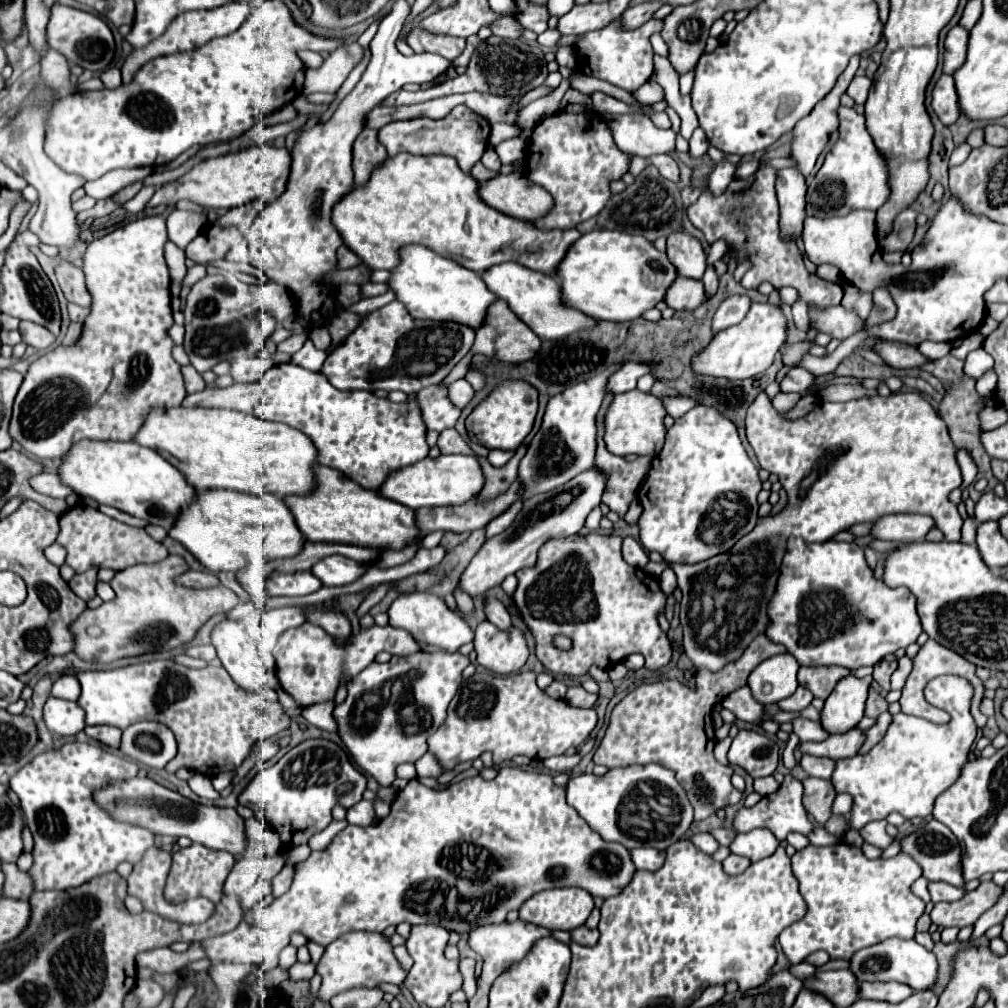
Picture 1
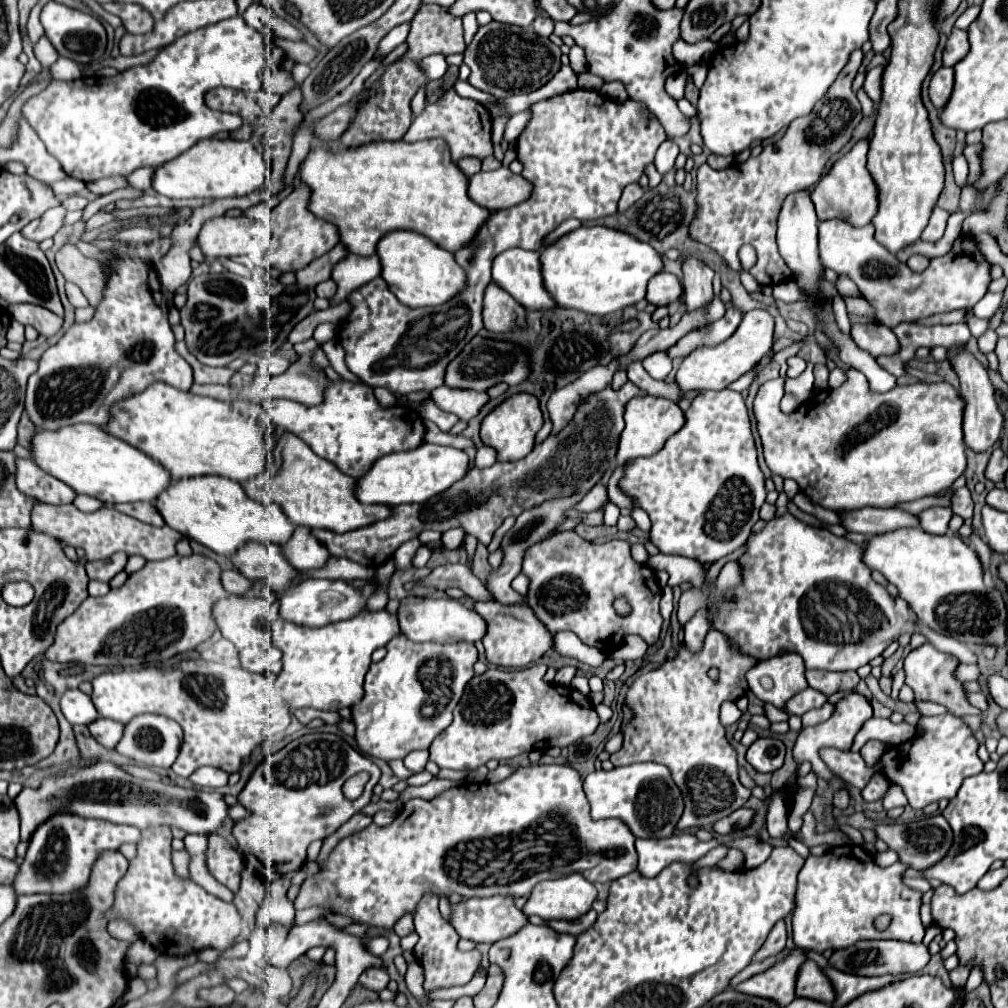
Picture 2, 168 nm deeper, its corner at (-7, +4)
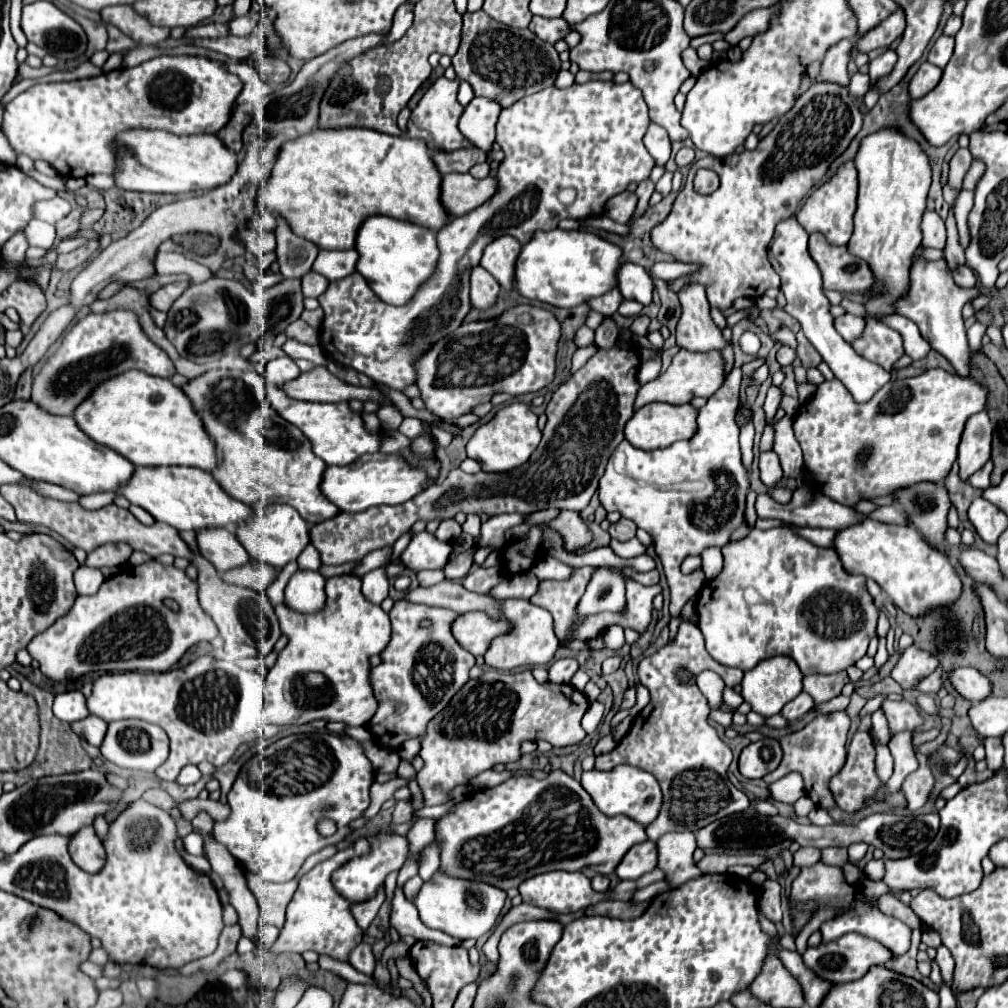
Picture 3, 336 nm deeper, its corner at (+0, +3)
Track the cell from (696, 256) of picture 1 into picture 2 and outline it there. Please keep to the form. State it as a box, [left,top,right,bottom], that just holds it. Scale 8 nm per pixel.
[683,258,713,312]

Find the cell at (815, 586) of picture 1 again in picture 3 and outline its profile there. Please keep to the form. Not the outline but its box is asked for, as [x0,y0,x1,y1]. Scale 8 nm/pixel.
[698,525,878,675]

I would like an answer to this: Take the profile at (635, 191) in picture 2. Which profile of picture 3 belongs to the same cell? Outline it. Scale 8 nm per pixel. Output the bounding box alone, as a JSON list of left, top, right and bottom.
[606,191,636,223]

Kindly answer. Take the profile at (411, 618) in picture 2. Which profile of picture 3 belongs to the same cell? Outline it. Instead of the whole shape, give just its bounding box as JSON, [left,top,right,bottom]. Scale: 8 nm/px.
[452,611,510,655]

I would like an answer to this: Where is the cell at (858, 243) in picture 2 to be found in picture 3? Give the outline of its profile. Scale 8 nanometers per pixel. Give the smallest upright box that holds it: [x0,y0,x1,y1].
[810,233,874,291]

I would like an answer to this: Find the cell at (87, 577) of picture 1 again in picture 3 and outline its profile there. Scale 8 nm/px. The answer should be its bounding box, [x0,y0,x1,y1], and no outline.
[86,543,132,567]

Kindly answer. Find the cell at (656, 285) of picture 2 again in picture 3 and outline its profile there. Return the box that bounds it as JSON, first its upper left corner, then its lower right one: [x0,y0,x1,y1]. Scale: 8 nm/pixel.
[618,263,654,305]

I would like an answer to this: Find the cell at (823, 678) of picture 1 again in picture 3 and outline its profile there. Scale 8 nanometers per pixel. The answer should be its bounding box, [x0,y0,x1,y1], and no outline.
[802,671,850,703]

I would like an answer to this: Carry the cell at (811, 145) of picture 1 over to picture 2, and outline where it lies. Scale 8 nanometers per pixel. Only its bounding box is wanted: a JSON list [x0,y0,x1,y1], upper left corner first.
[689,50,863,286]

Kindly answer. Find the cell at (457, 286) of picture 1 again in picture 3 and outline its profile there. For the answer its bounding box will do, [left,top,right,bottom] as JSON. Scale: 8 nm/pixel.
[356,215,440,305]

